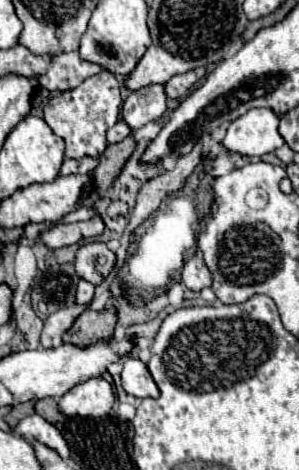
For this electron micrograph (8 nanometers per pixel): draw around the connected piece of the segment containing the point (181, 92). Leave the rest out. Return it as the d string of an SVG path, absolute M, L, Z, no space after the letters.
M192 70L188 74L180 74L180 76L172 76L166 82L166 96L168 98L184 98L190 88L198 82L198 74Z

